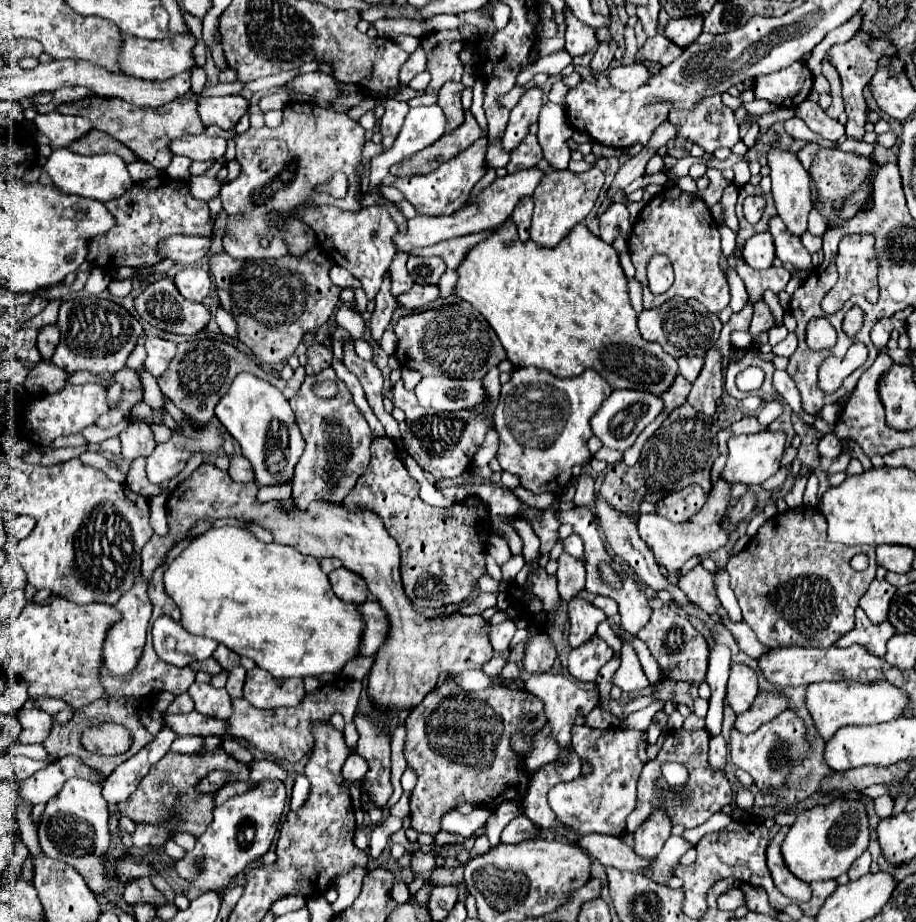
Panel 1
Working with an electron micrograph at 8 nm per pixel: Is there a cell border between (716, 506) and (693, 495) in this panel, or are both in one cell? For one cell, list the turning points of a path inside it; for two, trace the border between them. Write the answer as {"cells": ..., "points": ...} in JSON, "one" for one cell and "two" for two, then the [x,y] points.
{"cells":"two","points":[[655,514],[676,524],[688,523],[705,506],[705,503],[708,501],[708,492]]}

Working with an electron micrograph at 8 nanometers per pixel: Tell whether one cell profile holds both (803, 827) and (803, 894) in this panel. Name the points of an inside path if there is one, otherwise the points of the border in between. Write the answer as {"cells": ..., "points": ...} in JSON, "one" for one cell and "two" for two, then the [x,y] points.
{"cells":"two","points":[[790,826],[789,832],[781,845],[783,859],[785,859],[788,870],[795,877],[810,884]]}

